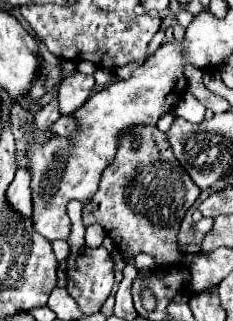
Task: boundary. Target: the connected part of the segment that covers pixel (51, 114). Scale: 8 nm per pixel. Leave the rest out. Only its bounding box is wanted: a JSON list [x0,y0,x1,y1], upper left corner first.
[35,95,61,131]

